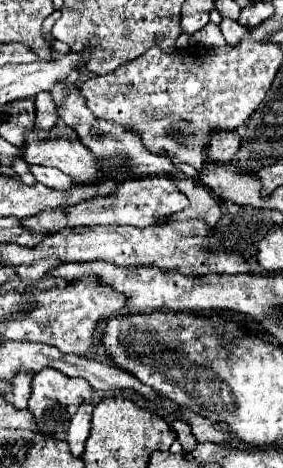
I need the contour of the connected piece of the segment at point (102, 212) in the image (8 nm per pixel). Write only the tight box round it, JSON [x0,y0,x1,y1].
[21,177,189,233]

